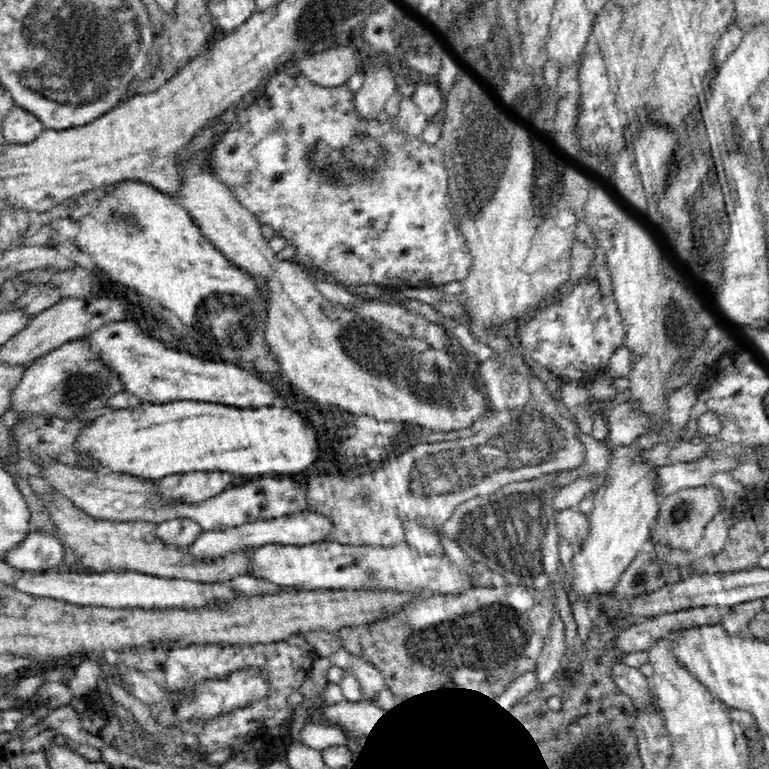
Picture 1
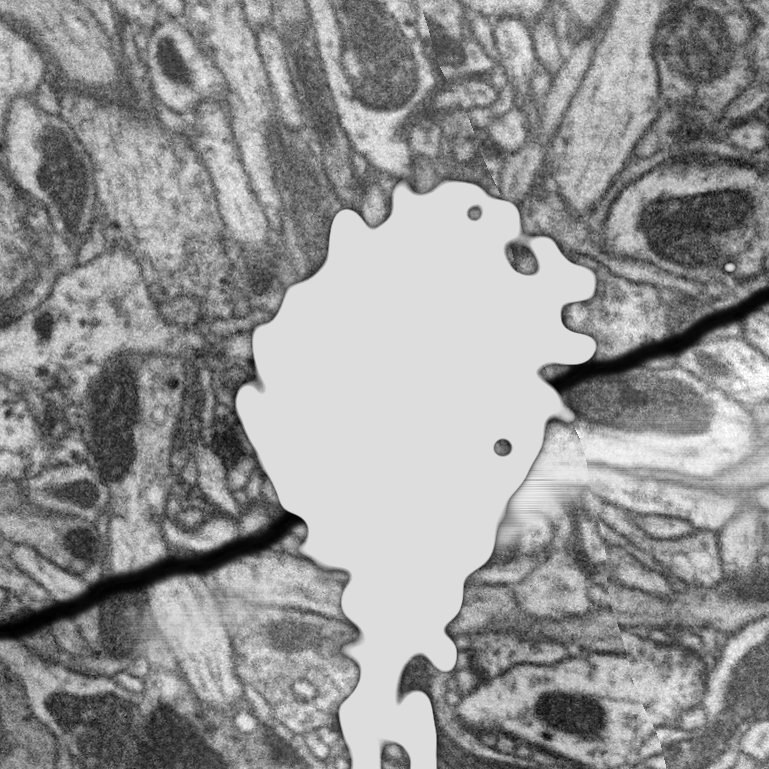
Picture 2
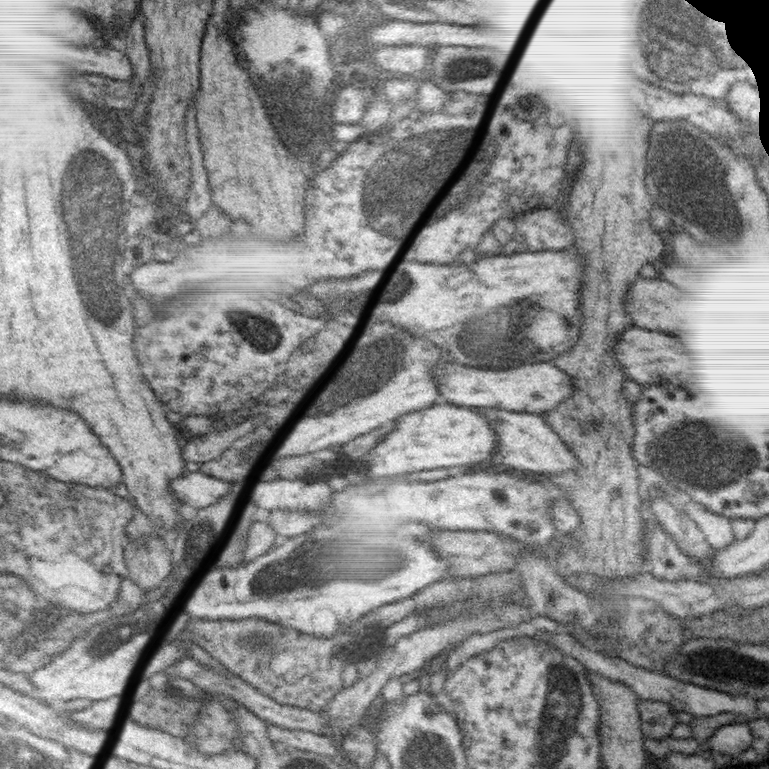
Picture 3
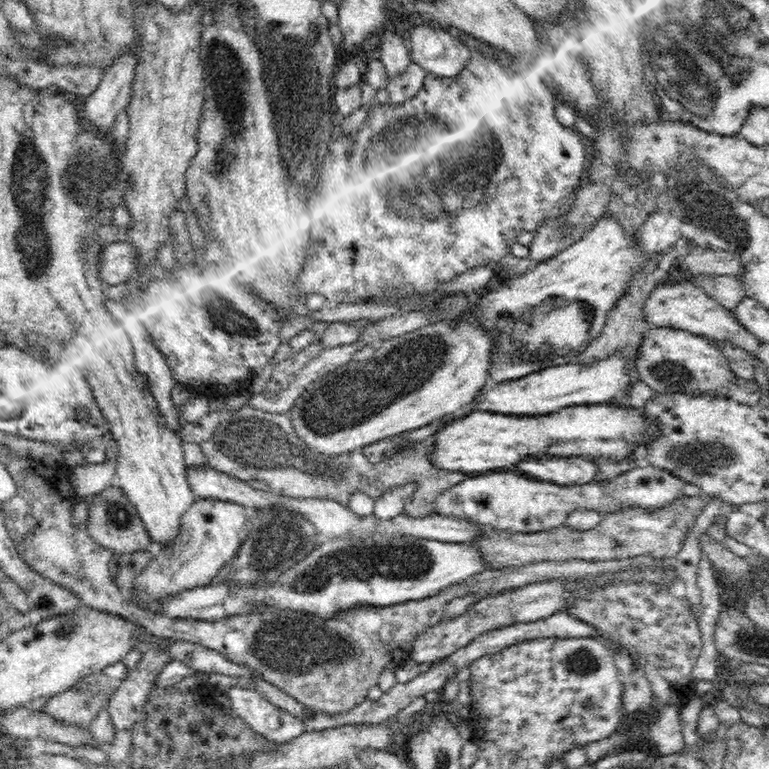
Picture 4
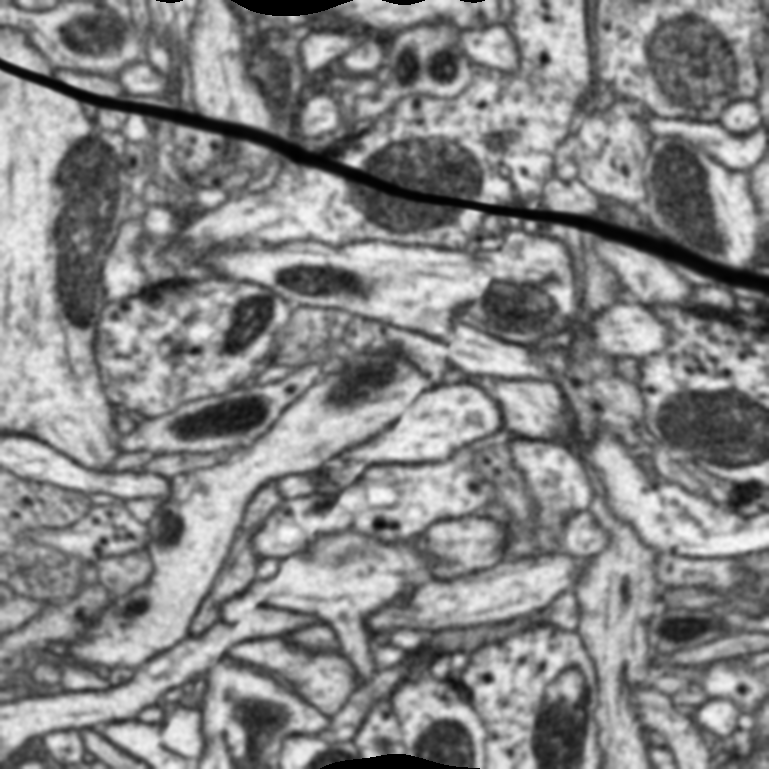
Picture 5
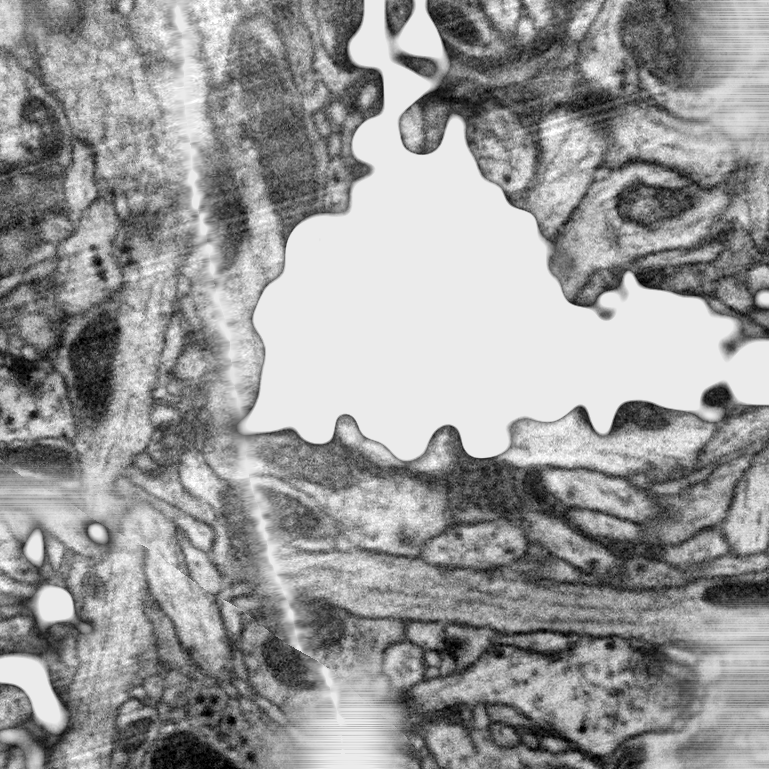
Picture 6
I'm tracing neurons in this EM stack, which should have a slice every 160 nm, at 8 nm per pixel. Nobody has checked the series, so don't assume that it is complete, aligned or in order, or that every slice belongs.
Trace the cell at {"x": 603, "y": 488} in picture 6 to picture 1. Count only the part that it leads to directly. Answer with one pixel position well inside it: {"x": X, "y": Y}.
{"x": 199, "y": 485}

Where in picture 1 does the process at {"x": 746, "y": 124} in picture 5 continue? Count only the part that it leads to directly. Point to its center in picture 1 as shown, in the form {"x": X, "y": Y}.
{"x": 18, "y": 125}

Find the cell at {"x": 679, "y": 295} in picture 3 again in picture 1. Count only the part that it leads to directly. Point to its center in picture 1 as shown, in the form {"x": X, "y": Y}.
{"x": 72, "y": 317}

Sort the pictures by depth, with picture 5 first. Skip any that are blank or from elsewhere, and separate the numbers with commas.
5, 3, 4, 1, 6, 2

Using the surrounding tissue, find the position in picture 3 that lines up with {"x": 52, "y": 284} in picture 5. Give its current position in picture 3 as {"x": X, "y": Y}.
{"x": 75, "y": 286}

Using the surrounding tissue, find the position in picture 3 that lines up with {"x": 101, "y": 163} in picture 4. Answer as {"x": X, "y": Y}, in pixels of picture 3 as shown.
{"x": 109, "y": 183}

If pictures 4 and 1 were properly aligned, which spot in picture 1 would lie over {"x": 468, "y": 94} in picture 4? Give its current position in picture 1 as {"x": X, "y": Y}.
{"x": 303, "y": 97}

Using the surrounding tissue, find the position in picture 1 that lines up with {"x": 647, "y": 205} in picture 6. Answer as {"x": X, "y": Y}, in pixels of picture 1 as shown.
{"x": 112, "y": 217}

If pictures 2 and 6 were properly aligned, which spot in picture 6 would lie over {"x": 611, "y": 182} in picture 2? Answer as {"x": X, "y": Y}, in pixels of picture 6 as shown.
{"x": 597, "y": 168}

